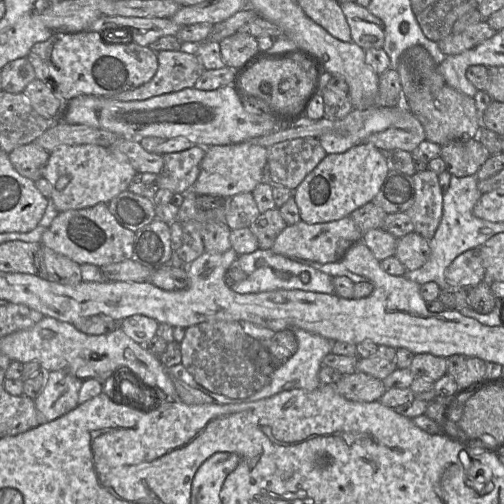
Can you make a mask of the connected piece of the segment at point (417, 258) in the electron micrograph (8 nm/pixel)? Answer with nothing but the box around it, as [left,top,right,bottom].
[394,231,430,271]

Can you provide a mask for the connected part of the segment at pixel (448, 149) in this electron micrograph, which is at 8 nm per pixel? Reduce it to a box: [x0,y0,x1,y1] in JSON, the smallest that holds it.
[440,138,490,177]

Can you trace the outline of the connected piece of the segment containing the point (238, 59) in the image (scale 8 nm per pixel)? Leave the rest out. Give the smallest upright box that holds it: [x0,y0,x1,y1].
[219,32,260,68]

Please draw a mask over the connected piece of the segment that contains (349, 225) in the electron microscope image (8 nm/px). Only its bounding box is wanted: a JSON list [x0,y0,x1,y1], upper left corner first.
[272,216,363,263]

